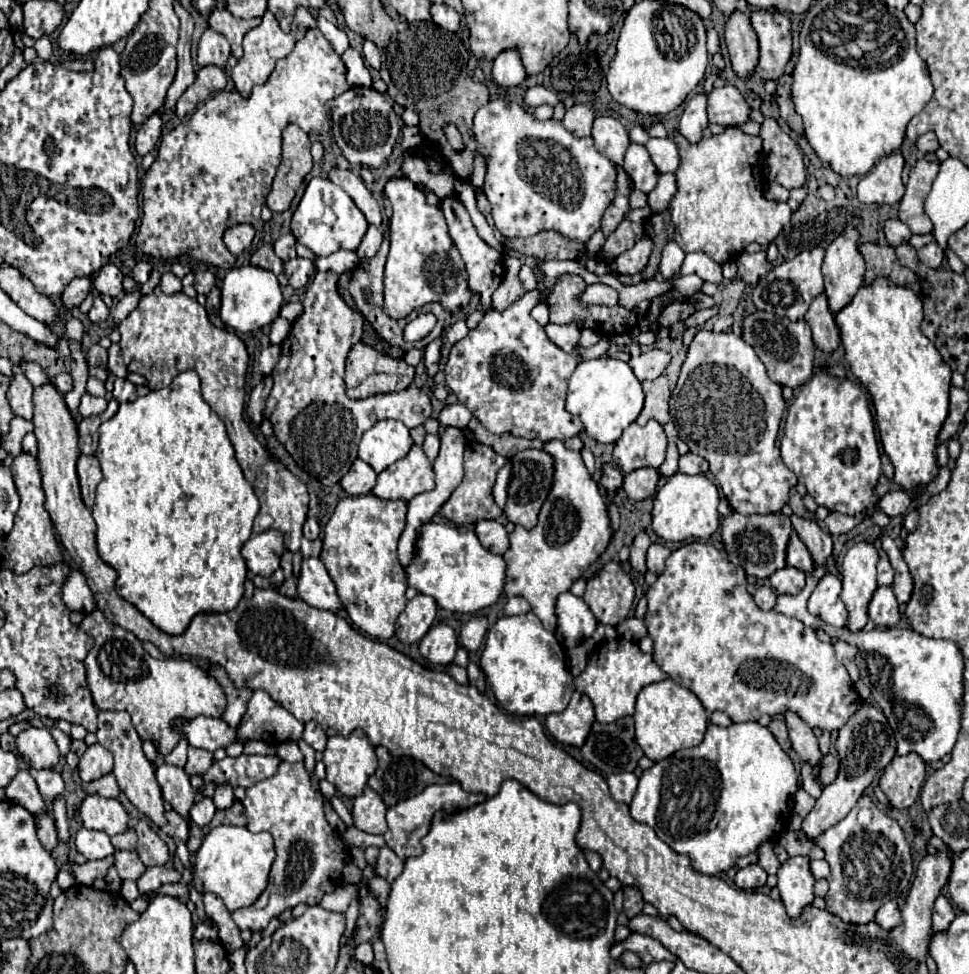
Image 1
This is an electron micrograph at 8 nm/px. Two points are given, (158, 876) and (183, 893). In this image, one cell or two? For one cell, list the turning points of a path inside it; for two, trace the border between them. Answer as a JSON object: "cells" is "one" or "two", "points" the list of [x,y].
{"cells":"two","points":[[157,892],[163,885],[181,882]]}

